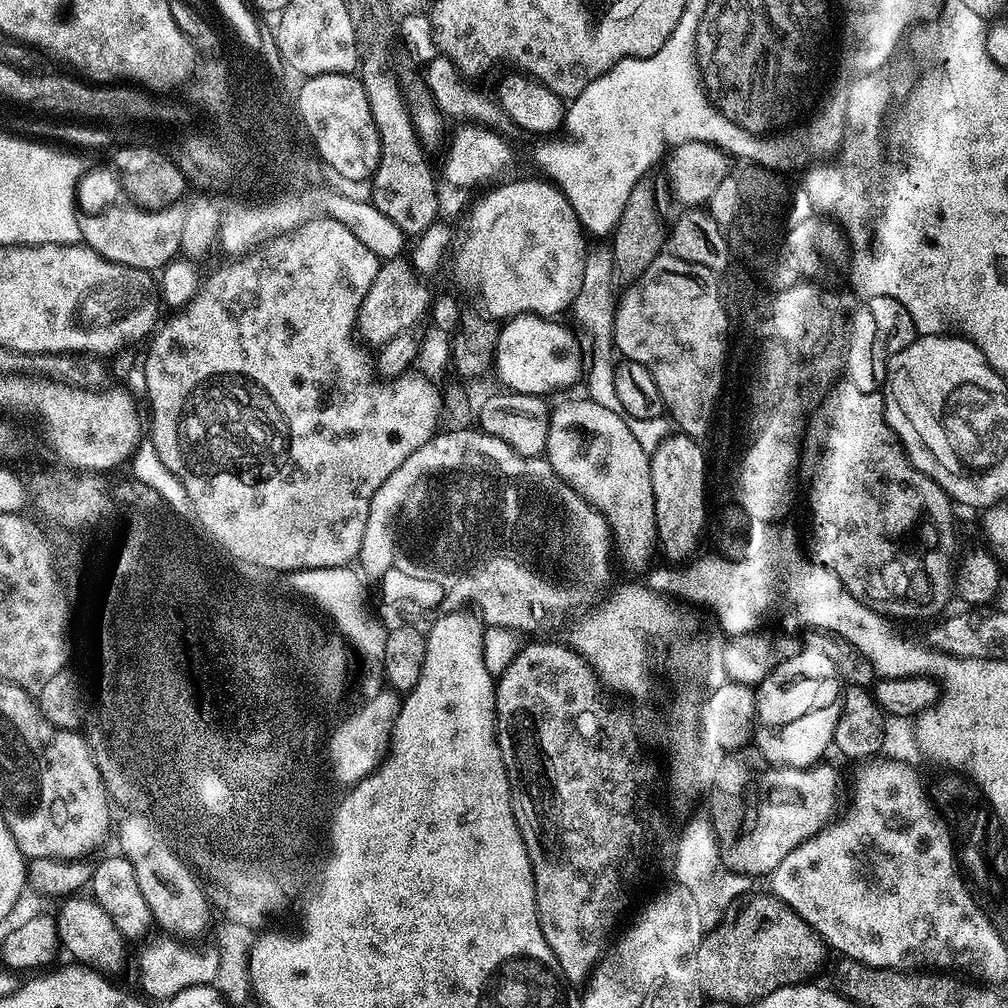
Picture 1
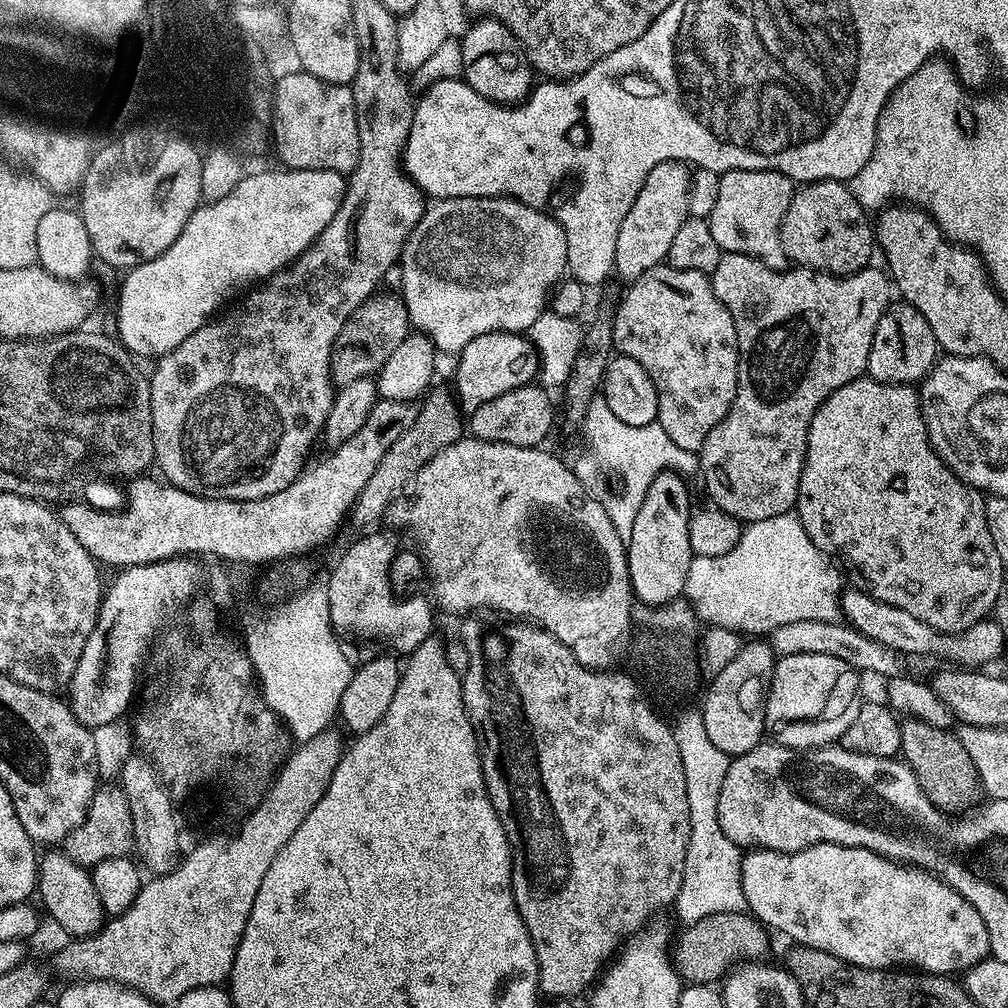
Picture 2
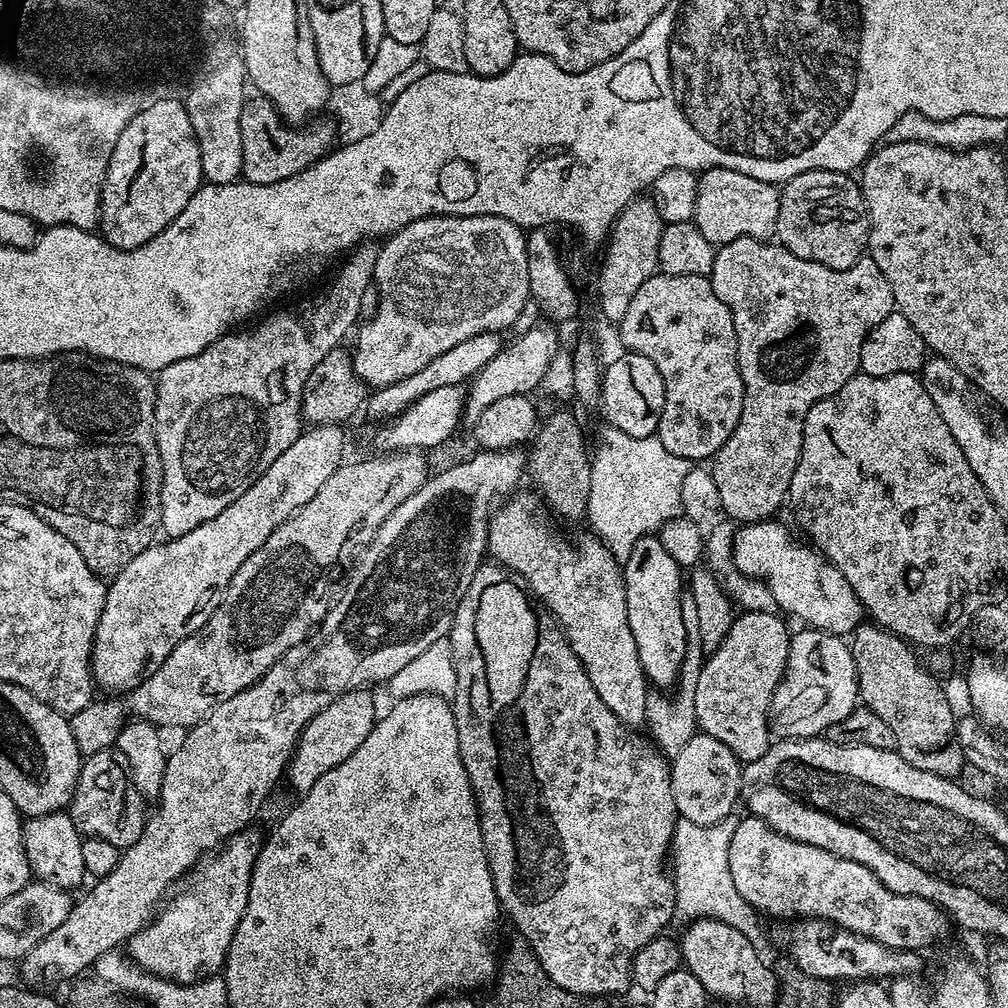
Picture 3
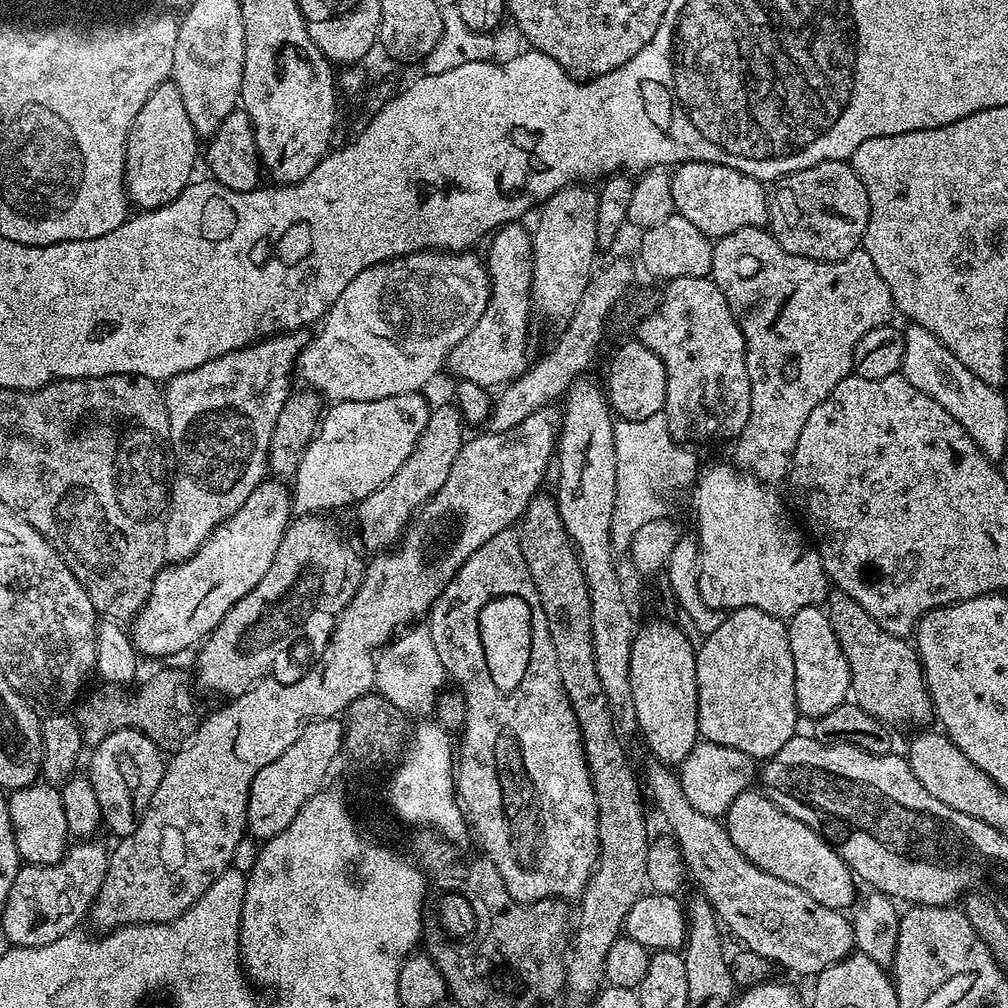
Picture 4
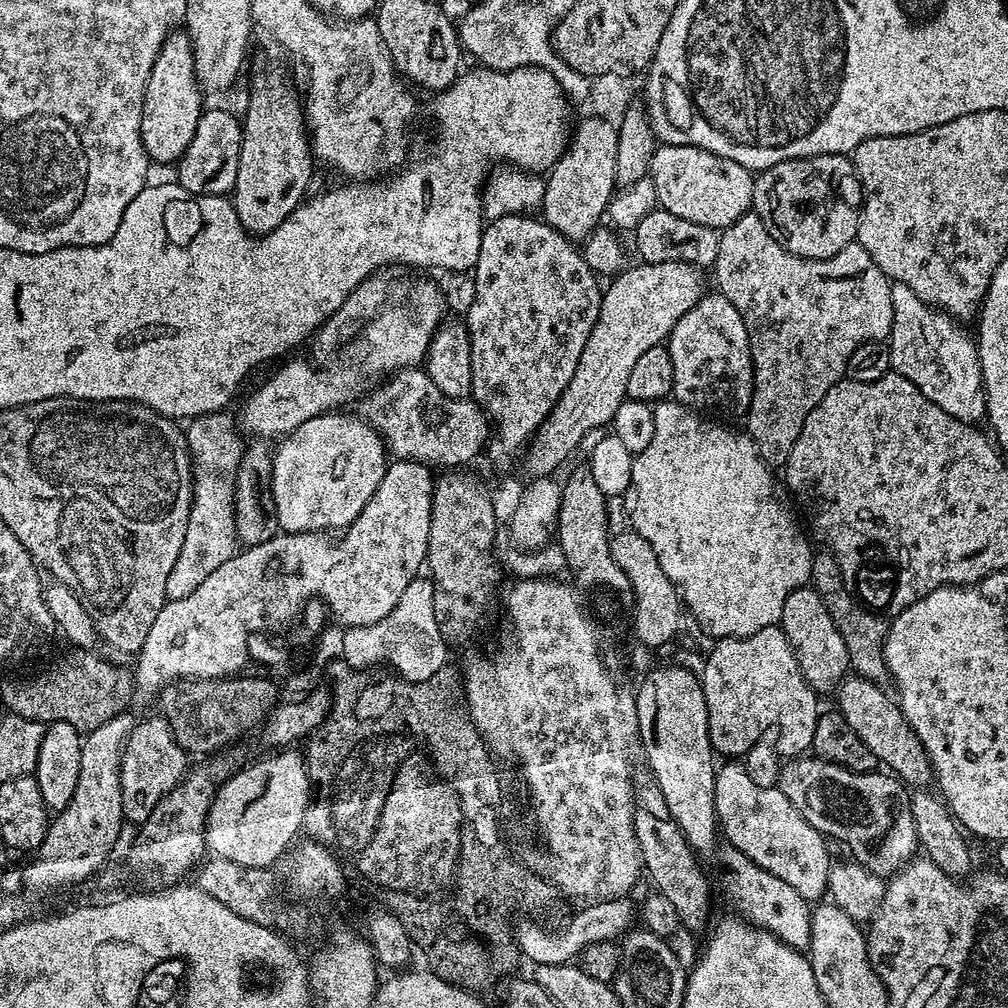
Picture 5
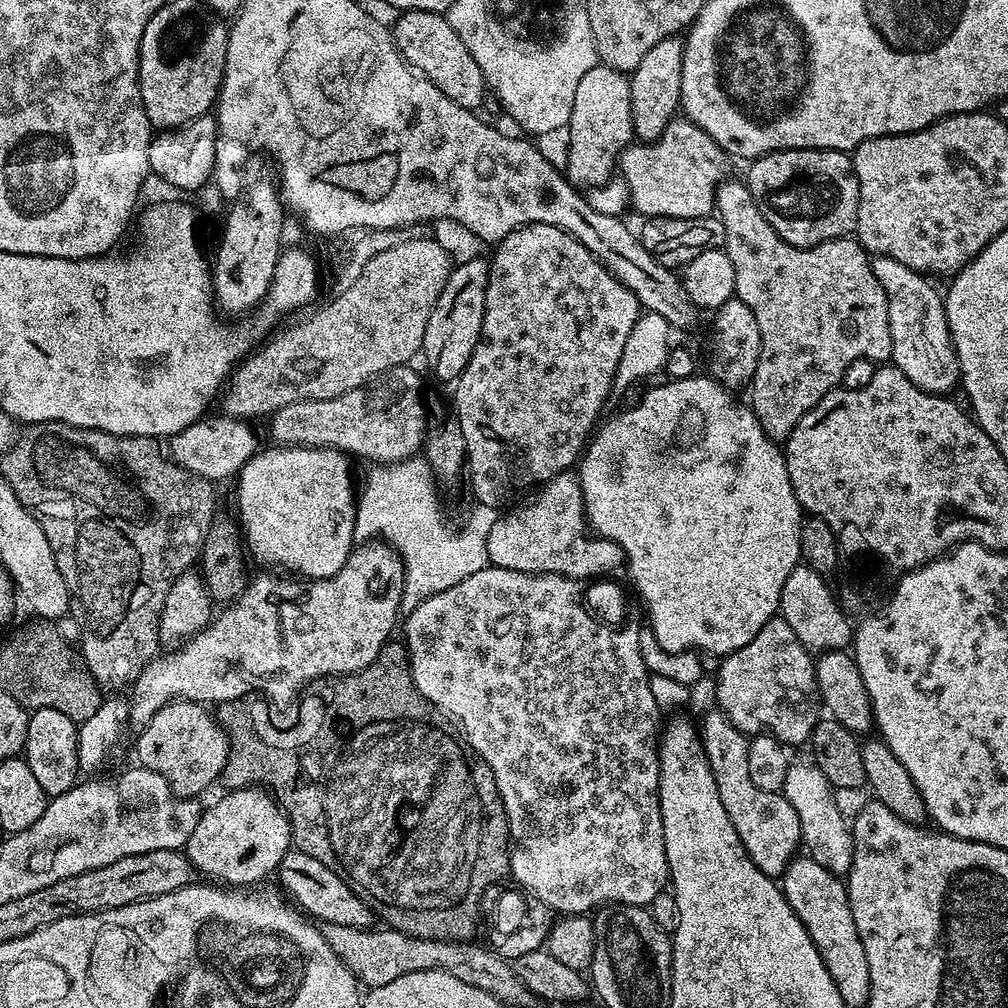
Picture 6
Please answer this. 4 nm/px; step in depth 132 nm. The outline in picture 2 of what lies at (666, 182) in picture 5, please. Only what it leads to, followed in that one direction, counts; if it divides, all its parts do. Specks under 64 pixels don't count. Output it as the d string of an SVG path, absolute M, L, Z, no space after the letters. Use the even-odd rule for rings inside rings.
M734 170L720 176L718 196L714 201L714 210L706 218L710 226L710 234L714 234L714 242L718 242L721 253L737 252L752 255L760 259L774 271L783 272L790 261L780 245L780 227L782 218L786 218L786 210L790 210L794 182L786 174L774 170Z

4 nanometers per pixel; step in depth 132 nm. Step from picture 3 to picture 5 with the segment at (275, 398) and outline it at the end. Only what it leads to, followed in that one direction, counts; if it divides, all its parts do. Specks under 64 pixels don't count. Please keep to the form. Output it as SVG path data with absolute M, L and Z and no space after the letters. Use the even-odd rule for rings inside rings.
M227 411L211 412L205 416L195 417L187 425L186 435L188 437L188 453L192 455L192 505L190 506L190 518L186 526L186 542L182 542L182 550L178 554L178 562L174 562L174 570L170 570L170 578L166 578L166 597L168 600L177 600L178 598L186 598L188 594L194 594L194 590L198 590L198 586L202 586L202 582L206 582L206 578L210 578L210 574L214 574L214 570L218 570L218 566L222 566L222 562L226 562L232 556L235 556L238 551L238 541L236 538L236 472L240 468L240 459L244 457L246 444L240 441L242 437L241 429L234 421L228 417Z

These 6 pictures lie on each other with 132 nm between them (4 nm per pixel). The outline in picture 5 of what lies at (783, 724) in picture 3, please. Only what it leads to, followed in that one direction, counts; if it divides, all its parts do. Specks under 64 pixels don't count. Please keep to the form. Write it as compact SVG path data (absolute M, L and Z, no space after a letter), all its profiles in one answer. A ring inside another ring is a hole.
M811 586L794 590L790 598L786 598L779 627L784 629L808 685L818 694L831 693L839 688L841 680L850 672L846 642L842 642L842 634L838 634L834 618L830 618L822 598L818 598Z

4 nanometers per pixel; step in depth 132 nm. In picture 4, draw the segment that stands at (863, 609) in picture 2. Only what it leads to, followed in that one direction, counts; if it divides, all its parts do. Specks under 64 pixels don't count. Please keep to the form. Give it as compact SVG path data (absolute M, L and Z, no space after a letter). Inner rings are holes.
M712 464L709 468L707 465L697 475L690 492L692 508L696 511L694 535L699 540L702 601L714 609L757 608L781 618L790 618L803 608L823 605L828 599L830 581L824 573L820 553L809 543L805 533L792 525L776 490L729 464Z

